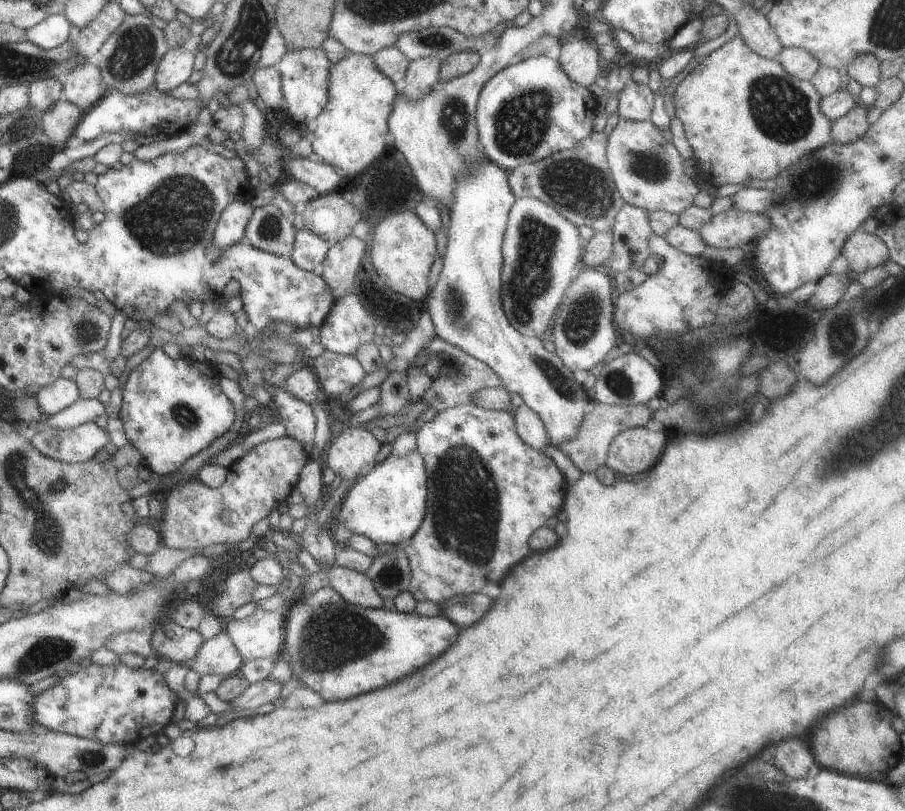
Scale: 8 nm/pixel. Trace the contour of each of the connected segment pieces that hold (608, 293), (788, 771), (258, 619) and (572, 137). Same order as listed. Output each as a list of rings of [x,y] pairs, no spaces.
[[[581,267],[564,291],[551,320],[548,336],[555,344],[555,353],[572,372],[596,371],[604,362],[608,351],[620,341],[620,335],[614,329],[612,290],[611,273],[604,267]]]
[[[786,738],[784,742],[778,742],[778,744],[776,744],[774,764],[776,764],[786,776],[792,776],[793,779],[801,779],[806,776],[808,770],[810,770],[810,766],[812,766],[814,762],[813,754],[809,749],[809,743],[808,748],[804,746],[804,738],[802,738],[802,740],[798,740],[798,738]]]
[[[254,609],[246,618],[227,620],[224,632],[243,661],[281,657],[285,618],[284,610]]]
[[[546,55],[530,57],[509,64],[484,85],[475,110],[479,144],[486,158],[509,172],[521,164],[537,163],[558,151],[575,147],[593,132],[598,106],[599,99],[588,88],[570,80],[557,60]]]

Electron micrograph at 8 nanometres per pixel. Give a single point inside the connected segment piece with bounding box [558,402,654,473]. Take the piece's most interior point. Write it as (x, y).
(588, 450)

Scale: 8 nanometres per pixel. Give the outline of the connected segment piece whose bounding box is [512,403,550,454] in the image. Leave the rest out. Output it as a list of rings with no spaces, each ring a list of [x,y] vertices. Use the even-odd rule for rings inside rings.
[[[524,403],[514,408],[515,428],[518,436],[533,449],[545,454],[549,437],[541,418]]]

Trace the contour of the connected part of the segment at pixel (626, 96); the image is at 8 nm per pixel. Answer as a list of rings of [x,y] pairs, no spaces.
[[[630,81],[617,96],[619,120],[650,120],[654,108],[654,94],[650,87]]]

